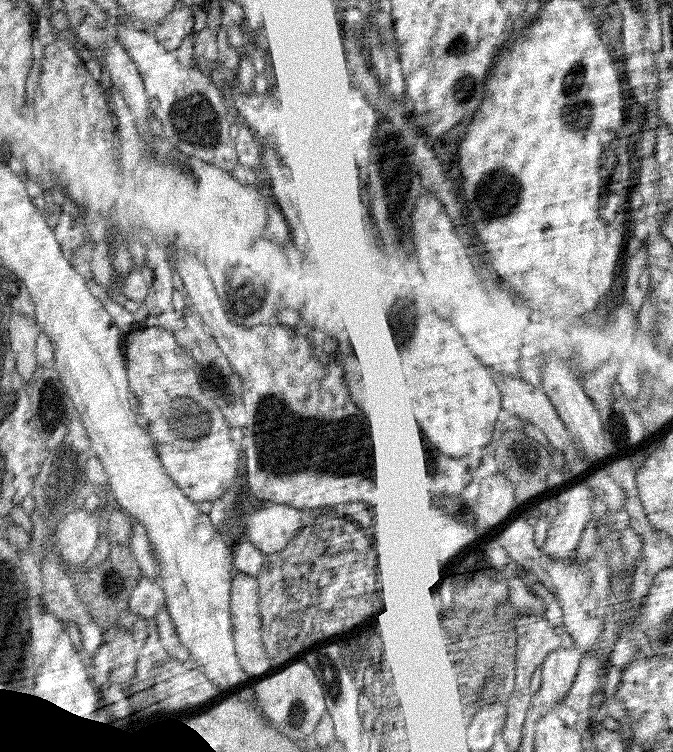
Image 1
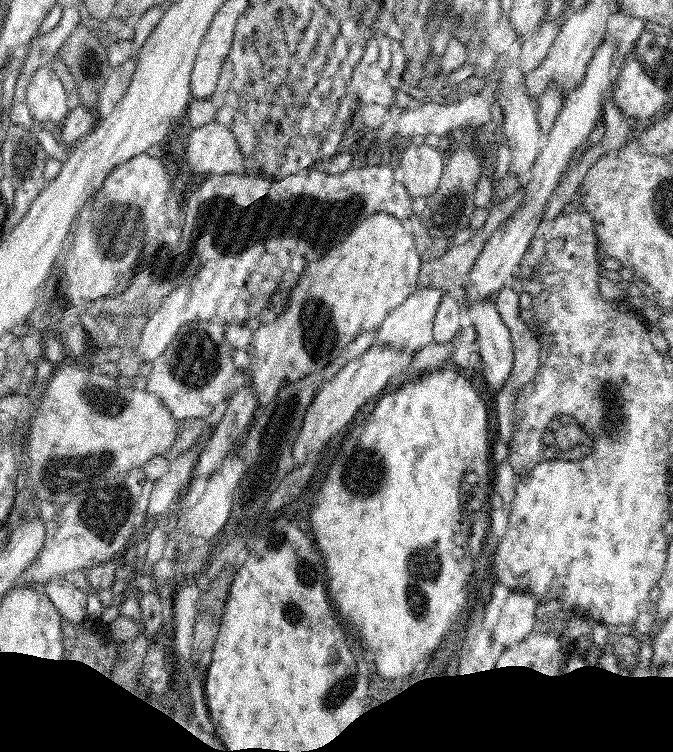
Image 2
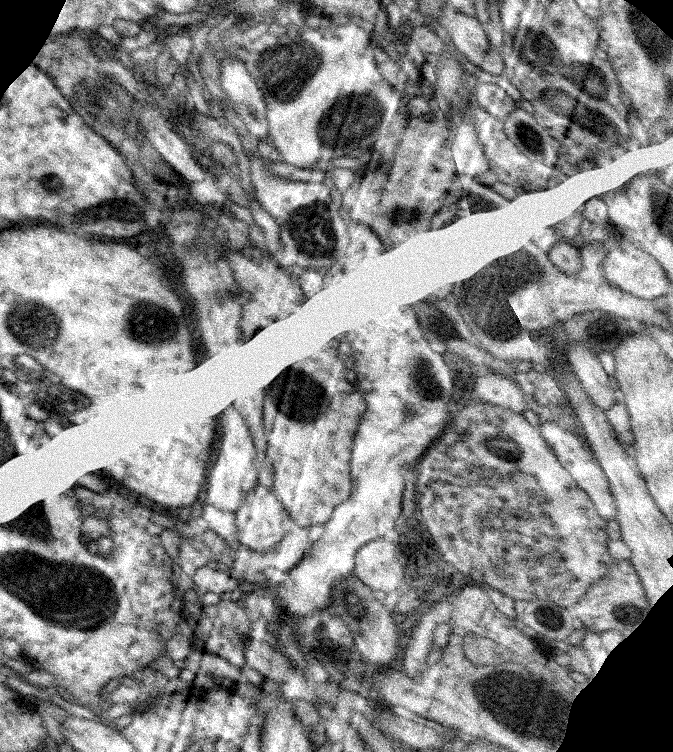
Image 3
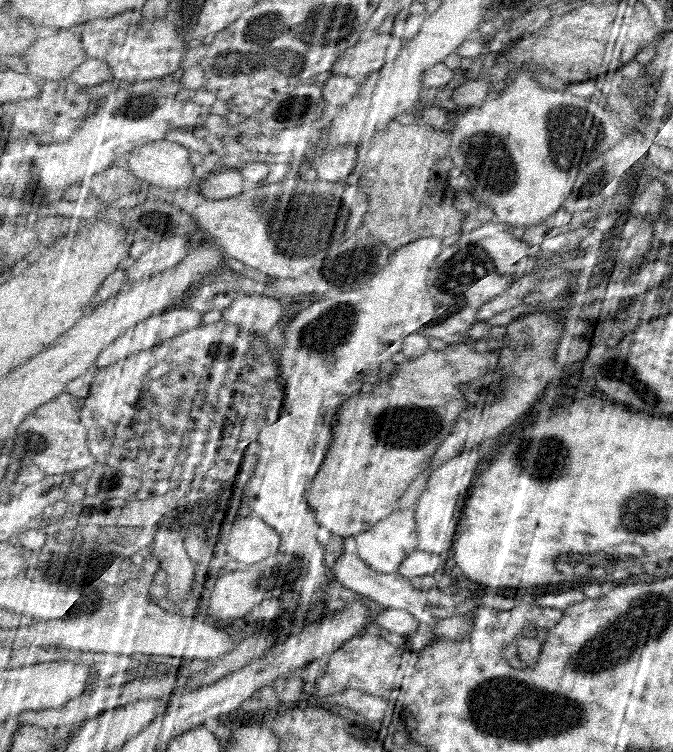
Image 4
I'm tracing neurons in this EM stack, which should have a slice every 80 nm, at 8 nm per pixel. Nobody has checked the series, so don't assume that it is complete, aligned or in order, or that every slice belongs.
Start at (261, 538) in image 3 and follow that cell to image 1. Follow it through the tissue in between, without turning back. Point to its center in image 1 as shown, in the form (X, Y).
(495, 337)

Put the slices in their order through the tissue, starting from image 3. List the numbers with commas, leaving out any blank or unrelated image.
3, 4, 2, 1

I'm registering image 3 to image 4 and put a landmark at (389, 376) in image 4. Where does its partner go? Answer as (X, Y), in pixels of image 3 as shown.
(335, 356)

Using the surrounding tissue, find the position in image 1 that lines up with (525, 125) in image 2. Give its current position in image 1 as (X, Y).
(566, 537)

